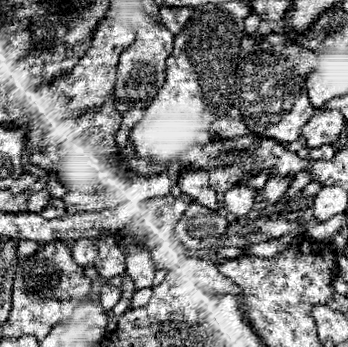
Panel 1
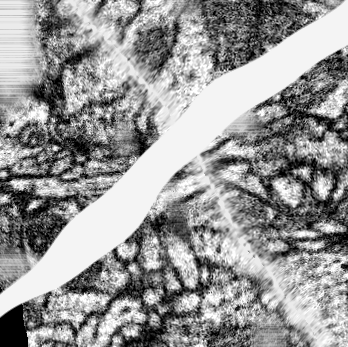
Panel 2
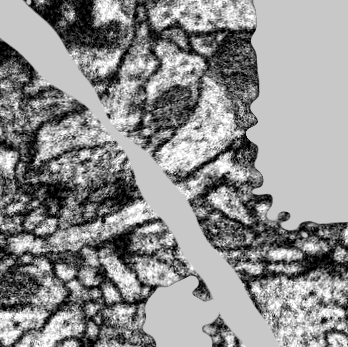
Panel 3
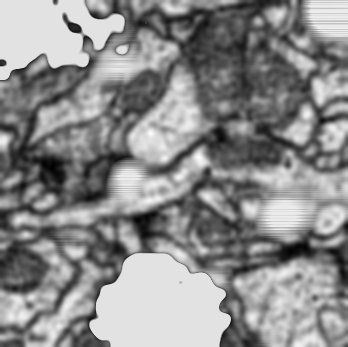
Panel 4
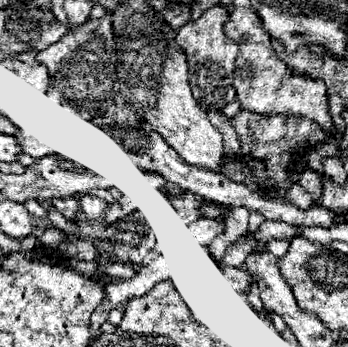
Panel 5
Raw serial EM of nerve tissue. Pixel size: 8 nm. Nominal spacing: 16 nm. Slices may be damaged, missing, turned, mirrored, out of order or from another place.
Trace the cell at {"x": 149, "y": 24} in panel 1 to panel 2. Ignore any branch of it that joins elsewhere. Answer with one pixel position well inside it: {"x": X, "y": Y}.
{"x": 150, "y": 34}

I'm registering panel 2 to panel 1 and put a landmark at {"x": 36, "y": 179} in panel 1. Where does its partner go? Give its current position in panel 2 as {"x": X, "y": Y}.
{"x": 62, "y": 148}

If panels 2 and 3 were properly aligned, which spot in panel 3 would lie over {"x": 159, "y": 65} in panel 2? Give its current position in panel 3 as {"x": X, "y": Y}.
{"x": 185, "y": 113}

